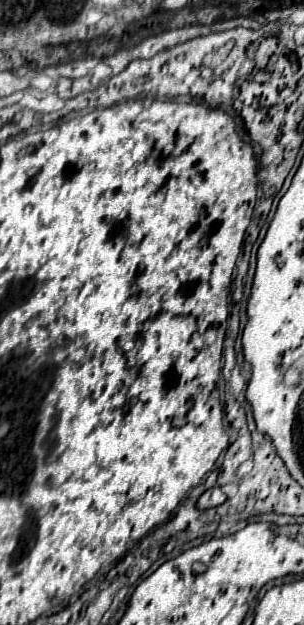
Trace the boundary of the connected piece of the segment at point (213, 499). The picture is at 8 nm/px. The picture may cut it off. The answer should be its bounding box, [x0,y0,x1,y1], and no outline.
[197,487,227,509]

